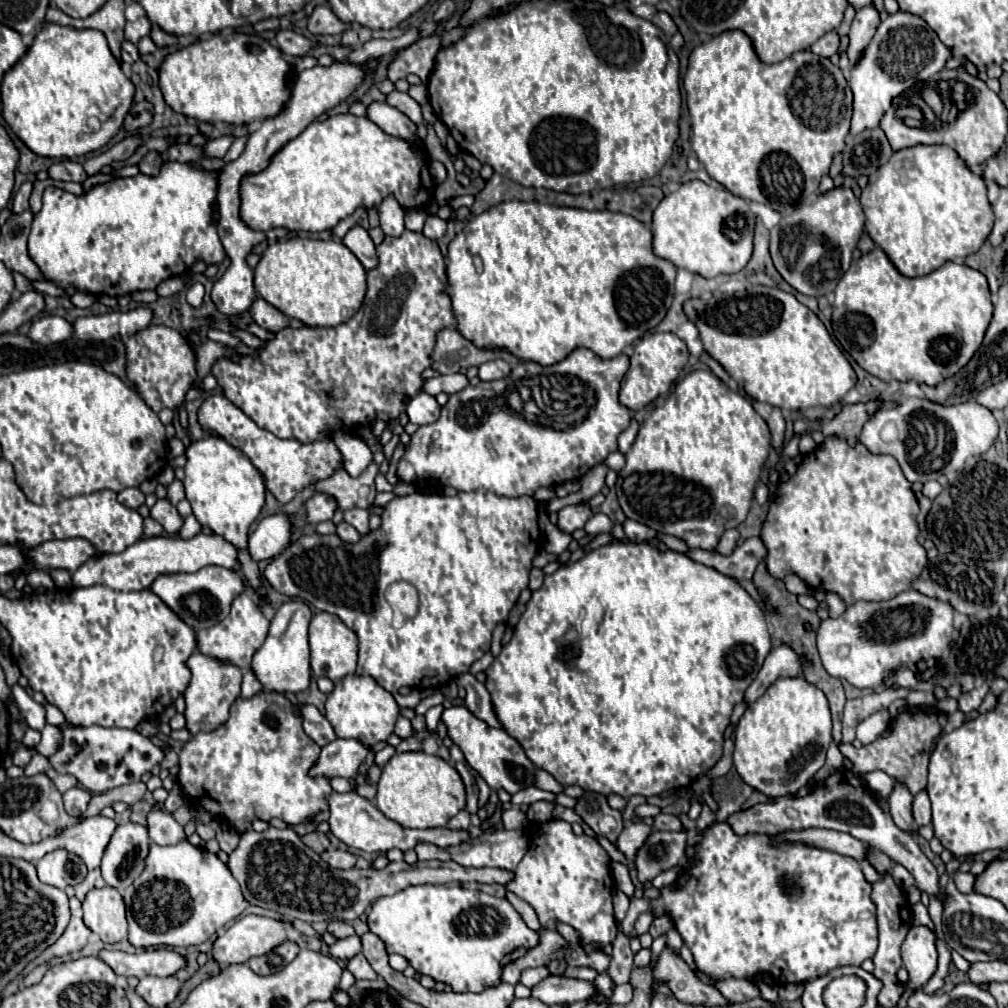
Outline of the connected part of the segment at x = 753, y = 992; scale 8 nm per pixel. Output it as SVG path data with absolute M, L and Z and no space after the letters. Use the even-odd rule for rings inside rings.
M716 980L716 988L730 1000L730 1002L744 1002L744 1000L754 1000L760 996L760 990L754 982L750 980Z

